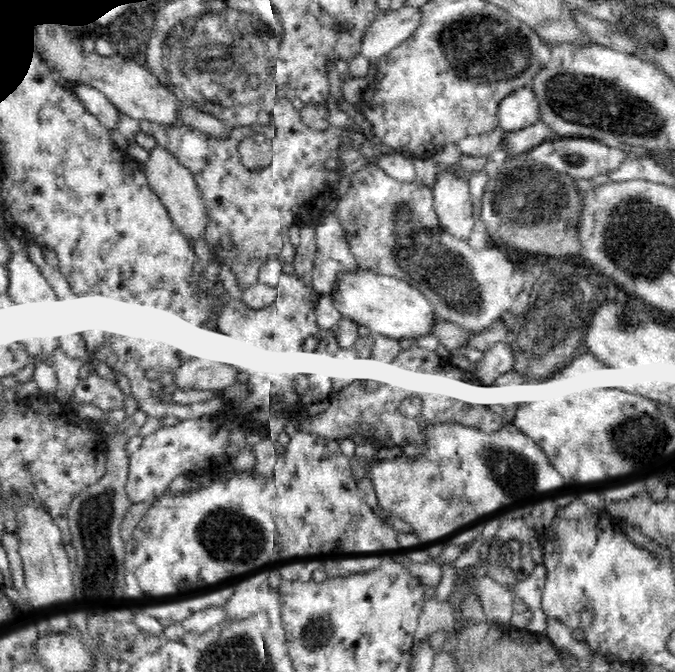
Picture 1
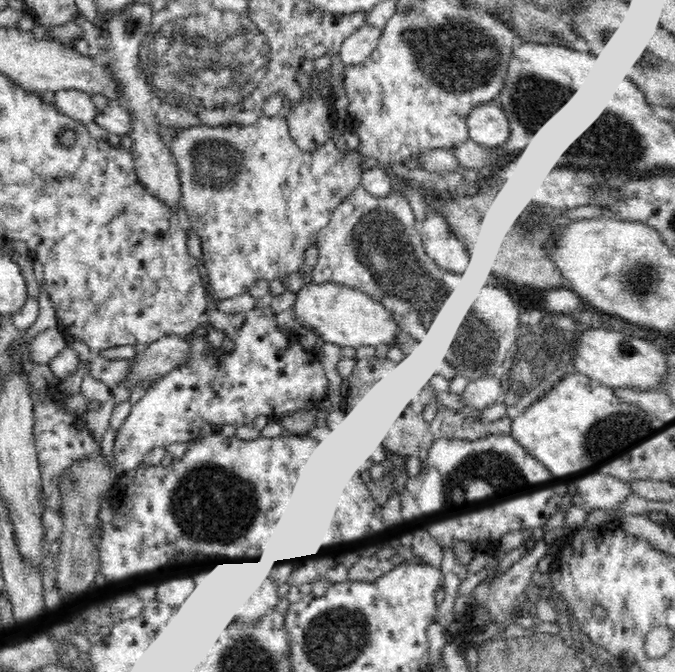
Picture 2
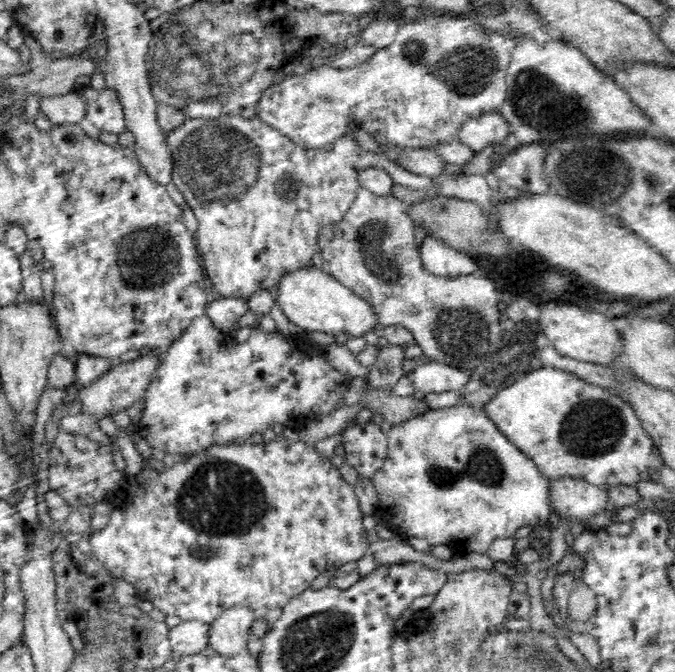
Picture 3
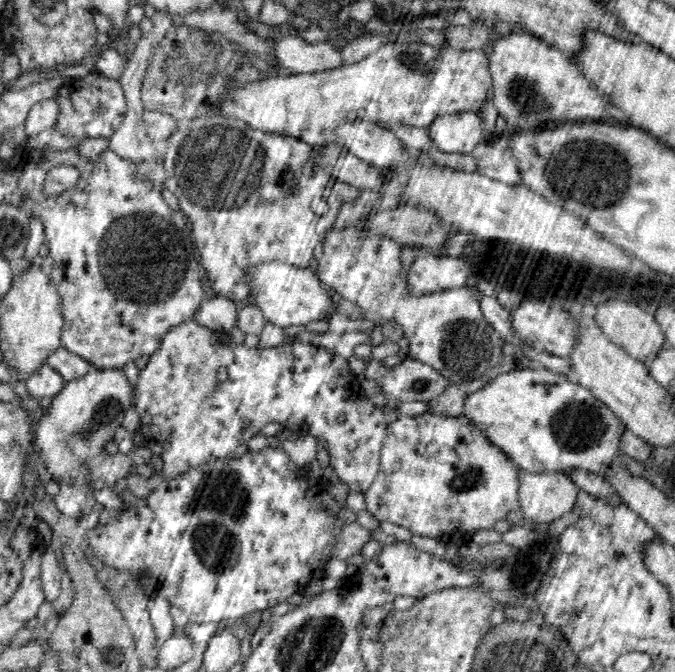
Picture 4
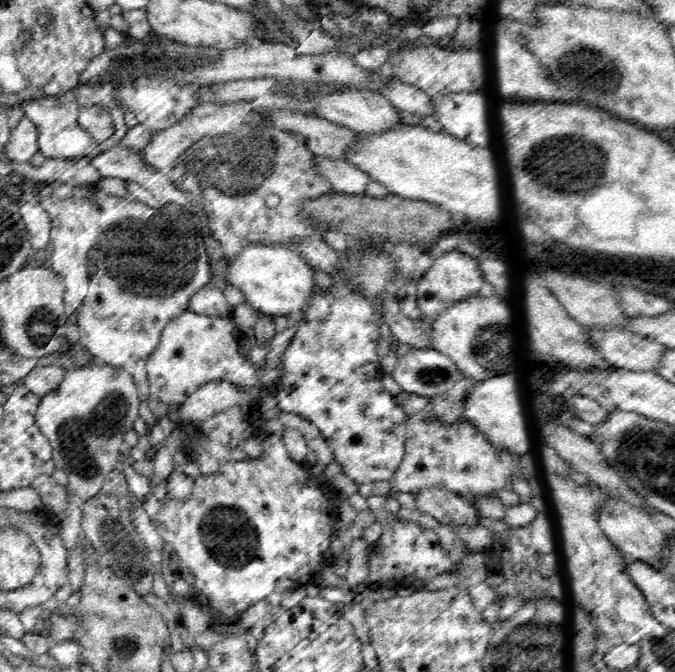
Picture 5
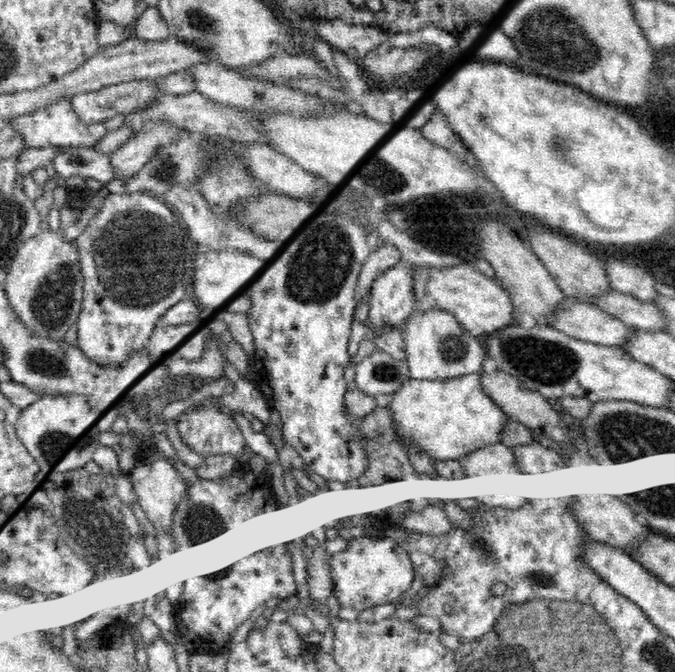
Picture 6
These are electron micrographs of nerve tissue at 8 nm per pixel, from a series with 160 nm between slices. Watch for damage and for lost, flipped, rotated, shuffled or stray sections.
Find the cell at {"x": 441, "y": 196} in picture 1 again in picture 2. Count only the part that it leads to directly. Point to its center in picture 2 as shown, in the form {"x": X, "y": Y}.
{"x": 442, "y": 245}

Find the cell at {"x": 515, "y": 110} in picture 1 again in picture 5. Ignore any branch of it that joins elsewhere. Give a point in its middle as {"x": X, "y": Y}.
{"x": 473, "y": 117}

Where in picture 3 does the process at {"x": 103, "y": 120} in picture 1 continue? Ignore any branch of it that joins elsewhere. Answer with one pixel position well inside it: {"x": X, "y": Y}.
{"x": 70, "y": 109}

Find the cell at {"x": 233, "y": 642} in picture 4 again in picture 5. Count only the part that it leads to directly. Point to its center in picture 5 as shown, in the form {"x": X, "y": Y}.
{"x": 230, "y": 659}

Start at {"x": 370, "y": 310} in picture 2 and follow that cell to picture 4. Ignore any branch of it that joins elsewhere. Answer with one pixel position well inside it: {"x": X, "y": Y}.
{"x": 289, "y": 296}

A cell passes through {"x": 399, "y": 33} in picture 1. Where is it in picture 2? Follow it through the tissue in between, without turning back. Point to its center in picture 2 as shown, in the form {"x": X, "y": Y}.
{"x": 358, "y": 48}

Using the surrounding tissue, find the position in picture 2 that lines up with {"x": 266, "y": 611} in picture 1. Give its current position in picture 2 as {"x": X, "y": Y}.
{"x": 285, "y": 616}

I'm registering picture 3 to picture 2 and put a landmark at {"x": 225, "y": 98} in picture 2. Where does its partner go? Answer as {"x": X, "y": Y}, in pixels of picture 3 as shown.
{"x": 227, "y": 96}

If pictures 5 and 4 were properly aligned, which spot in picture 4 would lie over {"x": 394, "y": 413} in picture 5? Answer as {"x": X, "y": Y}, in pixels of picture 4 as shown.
{"x": 371, "y": 425}

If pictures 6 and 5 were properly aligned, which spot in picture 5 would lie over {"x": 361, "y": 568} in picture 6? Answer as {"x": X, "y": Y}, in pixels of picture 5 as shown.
{"x": 381, "y": 548}

